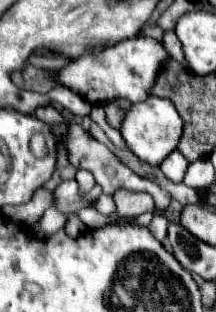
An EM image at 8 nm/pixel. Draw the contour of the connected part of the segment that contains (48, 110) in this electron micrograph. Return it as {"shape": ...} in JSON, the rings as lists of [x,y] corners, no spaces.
{"shape":[[[51,104],[38,107],[35,110],[35,115],[38,119],[50,123],[54,126],[60,126],[62,124],[66,124],[66,120],[64,116],[58,112]]]}

